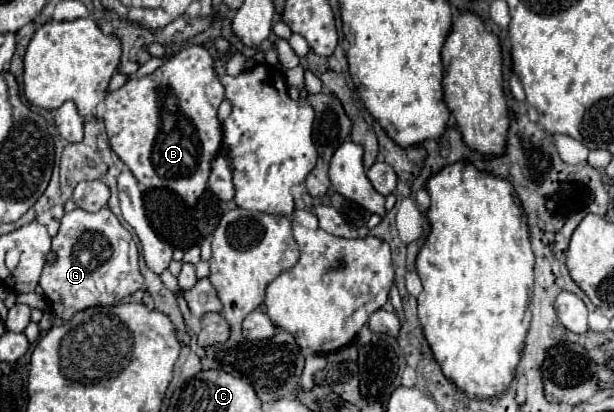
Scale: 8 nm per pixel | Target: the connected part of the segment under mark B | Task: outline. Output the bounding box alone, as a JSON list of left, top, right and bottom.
[105,46,225,208]

